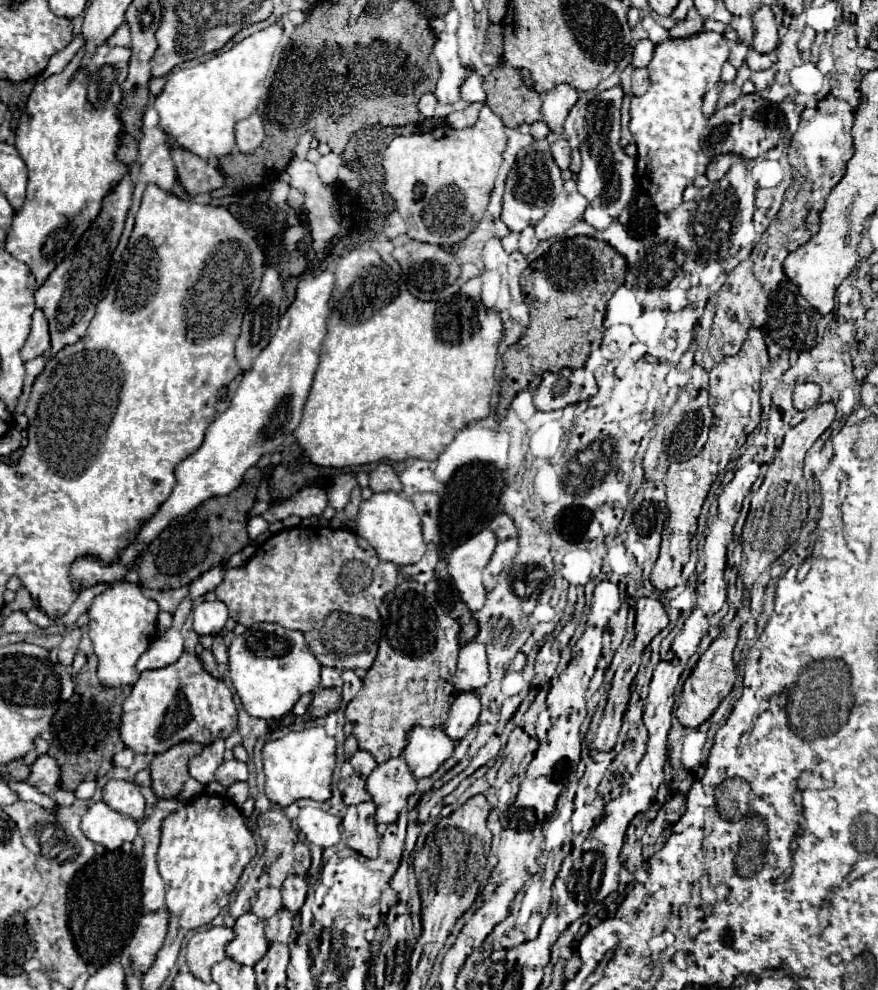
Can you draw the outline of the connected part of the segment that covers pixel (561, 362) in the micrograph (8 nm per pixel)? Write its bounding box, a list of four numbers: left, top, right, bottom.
[497,236,627,418]

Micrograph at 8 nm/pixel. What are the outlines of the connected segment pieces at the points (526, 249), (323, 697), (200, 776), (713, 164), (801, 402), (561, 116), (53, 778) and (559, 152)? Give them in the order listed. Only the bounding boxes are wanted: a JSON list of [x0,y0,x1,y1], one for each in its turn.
[[519,226,539,254],[307,688,341,718],[189,740,225,786],[707,154,733,182],[793,382,821,410],[541,84,577,134],[27,756,61,794],[551,138,571,170]]

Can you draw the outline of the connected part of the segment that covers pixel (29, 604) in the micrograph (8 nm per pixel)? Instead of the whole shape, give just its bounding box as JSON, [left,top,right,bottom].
[1,586,35,616]

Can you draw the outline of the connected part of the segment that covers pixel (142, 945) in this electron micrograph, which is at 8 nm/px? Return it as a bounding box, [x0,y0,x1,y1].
[131,908,169,974]

